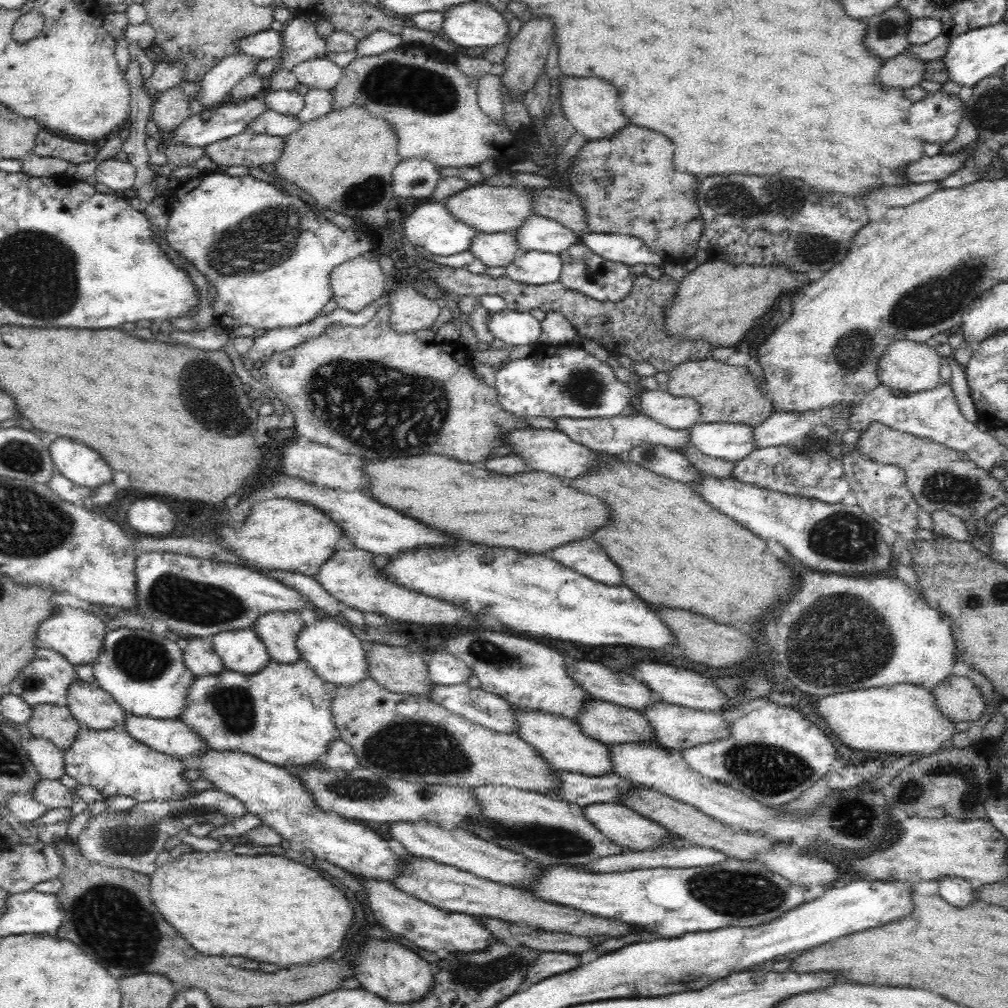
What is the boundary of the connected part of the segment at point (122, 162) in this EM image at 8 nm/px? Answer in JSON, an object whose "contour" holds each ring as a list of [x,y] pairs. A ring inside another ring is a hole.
{"contour":[[[113,157],[98,164],[95,180],[117,193],[133,188],[135,169],[122,157]]]}

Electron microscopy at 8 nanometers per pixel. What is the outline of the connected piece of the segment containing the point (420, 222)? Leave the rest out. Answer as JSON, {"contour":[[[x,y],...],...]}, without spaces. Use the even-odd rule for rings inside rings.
{"contour":[[[436,201],[418,205],[402,217],[401,225],[406,239],[404,245],[410,245],[413,248],[422,247],[426,252],[436,256],[452,256],[468,250],[472,238],[478,234],[469,225],[454,217],[444,204]]]}

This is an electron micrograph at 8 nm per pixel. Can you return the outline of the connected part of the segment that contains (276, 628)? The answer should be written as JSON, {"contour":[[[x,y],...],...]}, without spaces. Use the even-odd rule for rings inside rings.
{"contour":[[[275,611],[260,616],[251,628],[264,644],[268,658],[292,664],[301,658],[297,639],[307,620],[308,617],[300,611]]]}

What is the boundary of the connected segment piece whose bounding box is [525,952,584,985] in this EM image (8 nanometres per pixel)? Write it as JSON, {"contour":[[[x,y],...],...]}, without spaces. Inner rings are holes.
{"contour":[[[544,952],[528,969],[526,985],[533,984],[537,980],[544,980],[550,976],[556,976],[583,964],[580,954],[566,952]]]}

